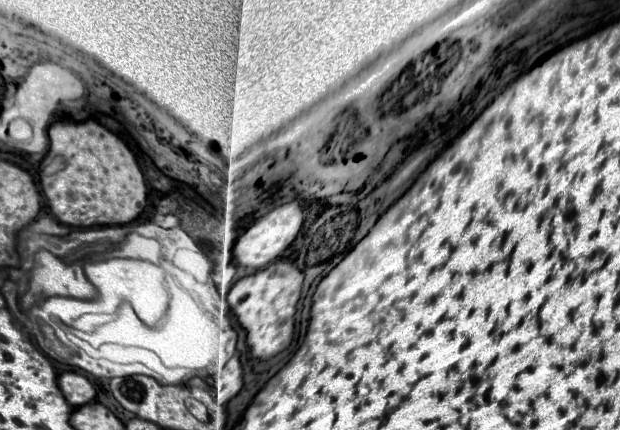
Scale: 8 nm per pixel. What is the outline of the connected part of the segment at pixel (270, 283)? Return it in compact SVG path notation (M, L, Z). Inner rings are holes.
M278 259L268 267L242 277L228 293L228 305L236 313L240 325L248 331L248 345L254 357L270 359L276 353L284 351L294 333L294 313L300 299L304 275L292 261Z

